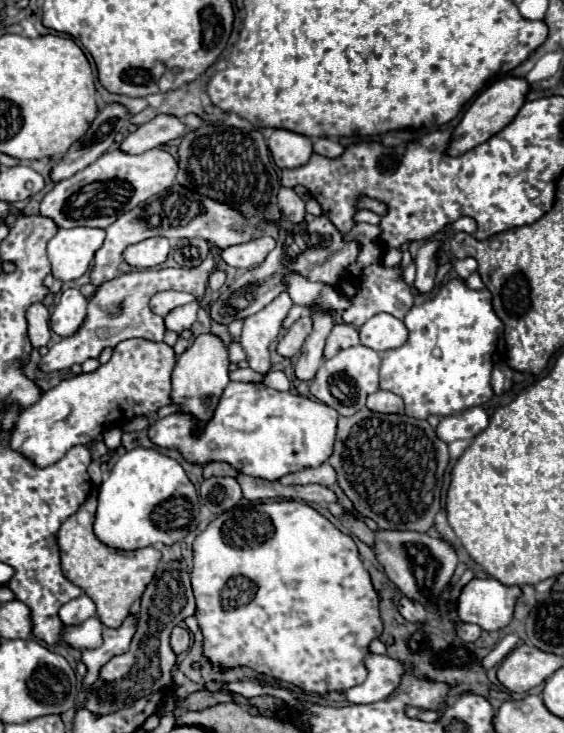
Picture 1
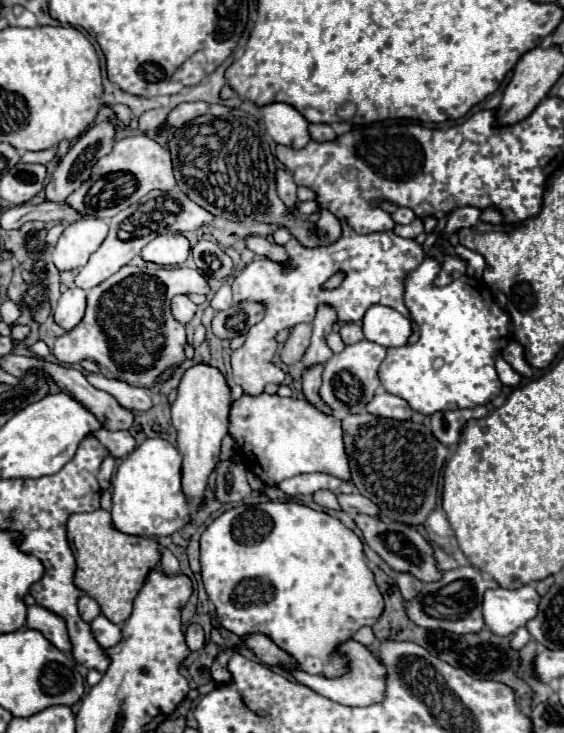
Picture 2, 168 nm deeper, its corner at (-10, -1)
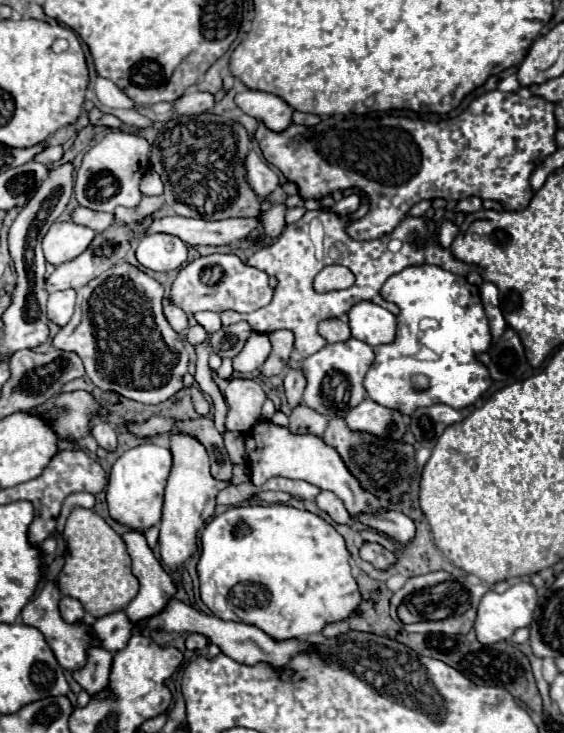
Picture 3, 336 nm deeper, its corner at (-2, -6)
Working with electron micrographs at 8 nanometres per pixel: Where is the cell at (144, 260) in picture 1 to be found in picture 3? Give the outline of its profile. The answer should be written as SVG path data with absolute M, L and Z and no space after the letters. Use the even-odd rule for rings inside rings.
M153 233L139 241L137 261L153 271L179 269L187 261L187 245L167 233Z

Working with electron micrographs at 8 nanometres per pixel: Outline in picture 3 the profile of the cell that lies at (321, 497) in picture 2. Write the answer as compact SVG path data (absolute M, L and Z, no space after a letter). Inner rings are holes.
M259 491L259 501L267 503L289 503L291 499L297 499L289 493L277 493L277 491Z

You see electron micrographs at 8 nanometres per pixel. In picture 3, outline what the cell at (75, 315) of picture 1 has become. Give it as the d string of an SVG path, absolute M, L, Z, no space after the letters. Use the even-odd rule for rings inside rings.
M65 289L65 291L57 291L57 293L49 295L47 317L55 325L65 327L73 317L73 309L75 309L75 291L73 289Z

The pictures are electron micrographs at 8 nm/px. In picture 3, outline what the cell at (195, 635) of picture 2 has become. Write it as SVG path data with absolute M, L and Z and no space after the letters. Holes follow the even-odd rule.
M189 633L187 635L187 641L185 641L185 647L187 649L191 649L191 651L203 651L207 645L209 645L207 637L203 637L199 633Z

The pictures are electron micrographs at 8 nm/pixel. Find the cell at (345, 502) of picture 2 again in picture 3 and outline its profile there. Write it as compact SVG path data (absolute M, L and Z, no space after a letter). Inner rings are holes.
M379 509L379 511L375 511L375 515L357 515L355 519L361 525L373 527L379 533L383 533L403 545L407 545L415 535L413 521L407 515L393 511L393 509Z

